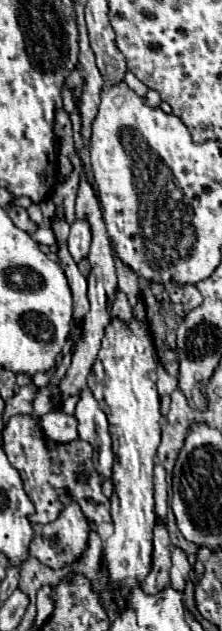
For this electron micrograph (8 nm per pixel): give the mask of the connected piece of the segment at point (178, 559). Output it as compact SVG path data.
M173 548L171 552L171 558L173 558L173 566L171 566L171 586L183 594L183 588L185 588L185 582L189 578L189 572L191 572L191 566L187 562L187 556L183 550L179 548Z

